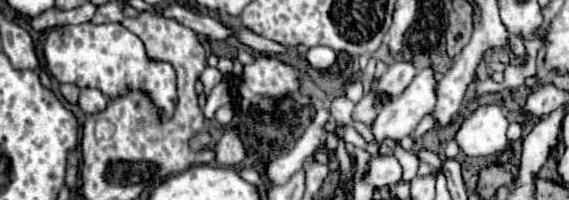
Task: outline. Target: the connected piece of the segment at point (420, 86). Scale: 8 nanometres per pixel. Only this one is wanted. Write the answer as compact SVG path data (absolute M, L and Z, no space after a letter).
M427 66L417 72L413 82L403 90L401 96L389 100L375 124L373 124L373 136L377 142L385 138L401 140L409 136L421 118L429 112L433 112L433 106L437 102L437 80L433 74L433 68Z

